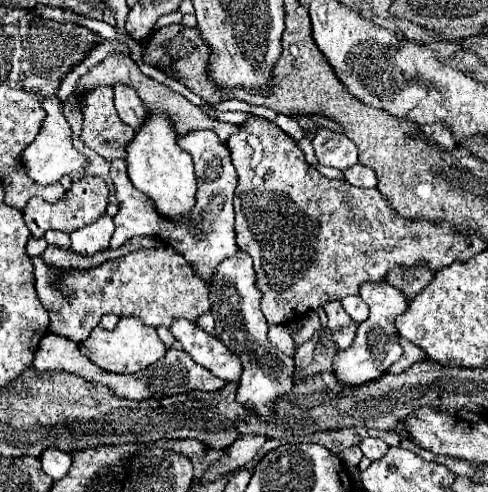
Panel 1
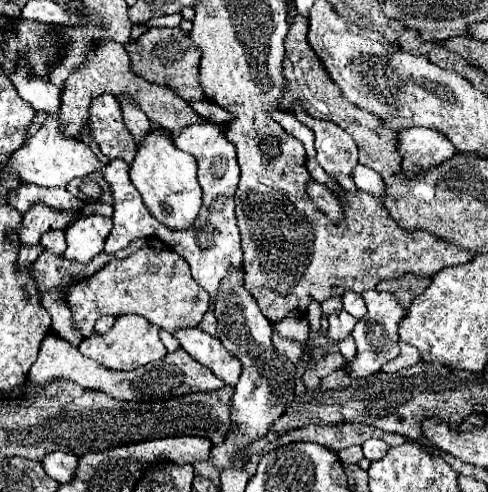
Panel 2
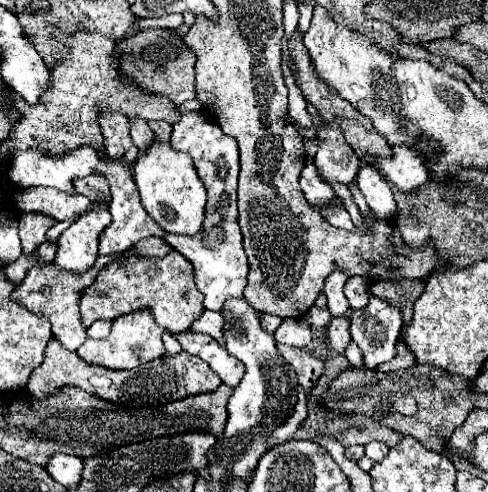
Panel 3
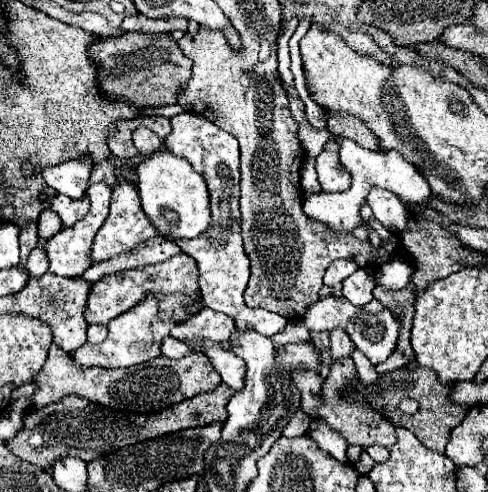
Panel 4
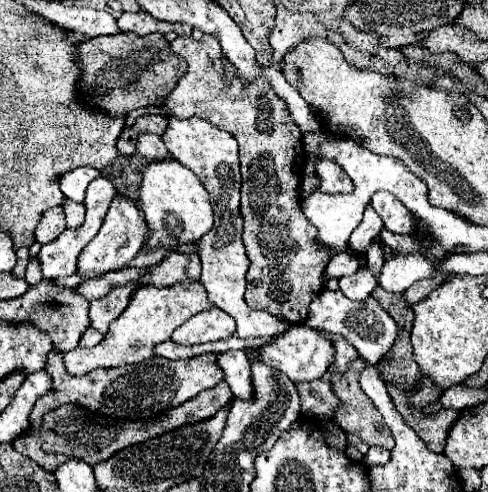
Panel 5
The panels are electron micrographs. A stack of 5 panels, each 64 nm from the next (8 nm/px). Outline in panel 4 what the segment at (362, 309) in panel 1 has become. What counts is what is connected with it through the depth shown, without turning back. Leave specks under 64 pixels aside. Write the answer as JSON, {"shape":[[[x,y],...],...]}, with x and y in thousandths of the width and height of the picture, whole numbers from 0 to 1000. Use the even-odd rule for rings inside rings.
{"shape":[[[730,549],[721,561],[713,561],[705,569],[701,581],[701,598],[709,610],[717,610],[725,622],[746,622],[754,618],[766,602],[762,602],[762,585],[770,581],[766,557],[758,549]]]}

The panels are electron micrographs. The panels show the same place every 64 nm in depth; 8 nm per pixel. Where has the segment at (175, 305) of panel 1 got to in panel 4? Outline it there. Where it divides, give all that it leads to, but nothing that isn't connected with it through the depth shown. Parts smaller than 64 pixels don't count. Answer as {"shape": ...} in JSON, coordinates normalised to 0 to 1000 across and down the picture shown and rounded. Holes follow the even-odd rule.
{"shape":[[[361,516],[328,537],[307,537],[307,541],[291,541],[291,545],[266,545],[258,553],[246,557],[225,557],[205,565],[176,610],[176,626],[172,626],[172,646],[180,659],[209,659],[217,663],[230,646],[262,634],[266,626],[275,626],[283,614],[295,610],[295,602],[303,593],[311,593],[324,606],[324,626],[328,626],[328,646],[336,654],[381,654],[393,634],[385,630],[385,622],[357,622],[357,598],[393,614],[406,606],[406,545],[402,533],[381,520],[381,516]]]}

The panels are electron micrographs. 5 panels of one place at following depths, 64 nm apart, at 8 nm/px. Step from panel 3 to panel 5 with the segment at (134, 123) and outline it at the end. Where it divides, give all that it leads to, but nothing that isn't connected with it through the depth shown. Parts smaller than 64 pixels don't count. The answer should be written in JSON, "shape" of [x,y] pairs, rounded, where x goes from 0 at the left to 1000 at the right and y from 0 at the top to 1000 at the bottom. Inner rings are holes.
{"shape":[[[303,268],[283,276],[279,305],[283,305],[295,321],[303,321],[307,329],[336,325],[336,317],[340,317],[340,321],[348,321],[348,309],[340,305],[340,297],[336,297],[332,280],[328,280],[328,276],[320,276],[320,272],[303,272]]]}

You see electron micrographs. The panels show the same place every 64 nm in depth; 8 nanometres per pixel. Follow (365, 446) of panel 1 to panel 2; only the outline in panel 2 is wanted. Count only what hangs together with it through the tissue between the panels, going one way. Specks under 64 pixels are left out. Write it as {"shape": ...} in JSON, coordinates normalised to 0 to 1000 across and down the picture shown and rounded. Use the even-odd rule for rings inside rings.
{"shape":[[[762,890],[762,894],[750,894],[742,902],[742,915],[746,915],[746,927],[758,935],[758,939],[770,939],[770,935],[783,935],[791,927],[791,915],[795,915],[795,902],[779,890]]]}

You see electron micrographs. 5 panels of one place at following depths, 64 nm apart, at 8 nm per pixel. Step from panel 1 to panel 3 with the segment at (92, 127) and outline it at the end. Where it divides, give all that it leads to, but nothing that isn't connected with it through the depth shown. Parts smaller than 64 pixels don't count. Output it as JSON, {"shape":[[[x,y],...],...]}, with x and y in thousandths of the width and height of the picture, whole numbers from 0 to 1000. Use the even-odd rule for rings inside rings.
{"shape":[[[205,224],[201,256],[213,276],[217,313],[230,323],[248,323],[270,333],[279,325],[279,293],[270,293],[262,240],[250,228]]]}

